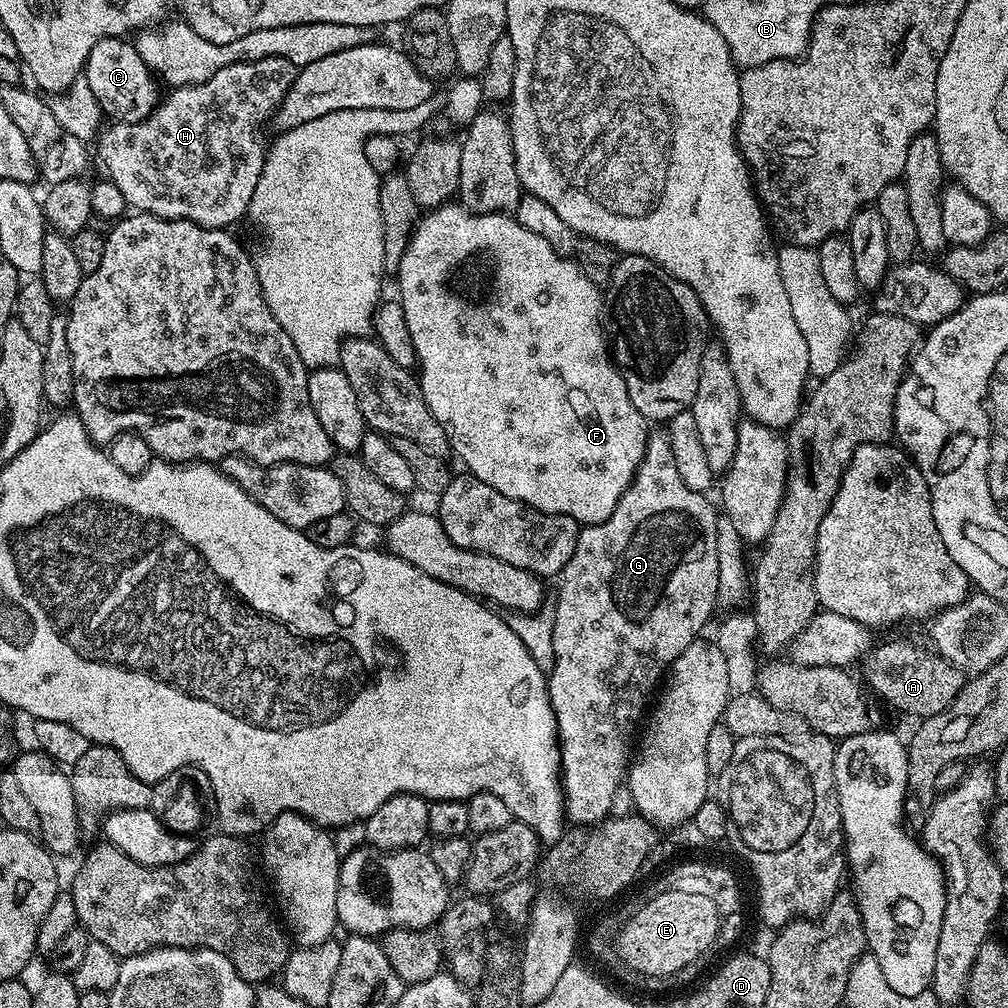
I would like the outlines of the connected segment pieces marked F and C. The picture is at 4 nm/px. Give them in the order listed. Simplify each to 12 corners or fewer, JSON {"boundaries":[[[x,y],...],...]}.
{"boundaries":[[[515,215],[394,276],[465,469],[581,526],[646,455],[601,289]],[[102,38],[82,76],[109,121],[137,124],[158,103],[134,44]]]}

